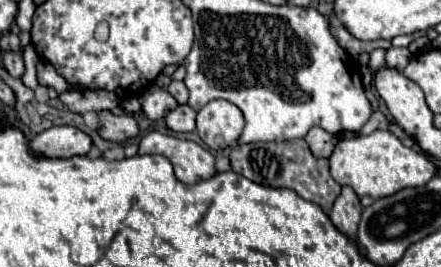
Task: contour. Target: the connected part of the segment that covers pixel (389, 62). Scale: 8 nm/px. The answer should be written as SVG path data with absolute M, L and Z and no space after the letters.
M390 48L386 52L386 66L390 66L390 68L404 70L408 62L410 62L410 50L408 48Z

